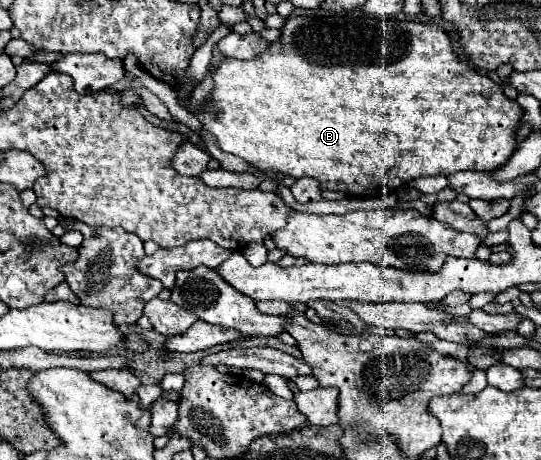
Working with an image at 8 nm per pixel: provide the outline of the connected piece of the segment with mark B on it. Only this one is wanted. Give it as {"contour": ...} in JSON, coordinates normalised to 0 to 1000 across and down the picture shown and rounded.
{"contour":[[[538,35],[519,61],[519,91],[501,96],[501,104],[475,122],[471,130],[427,130],[416,126],[409,143],[394,161],[397,191],[390,200],[394,235],[379,243],[372,257],[375,278],[397,291],[409,326],[449,343],[482,370],[523,374],[527,383],[556,387],[571,383],[590,391],[593,413],[630,413],[643,426],[710,428],[738,404],[752,402],[778,383],[808,383],[808,378],[841,378],[848,370],[919,370],[926,365],[941,339],[956,326],[956,283],[963,274],[963,257],[970,239],[930,204],[930,191],[915,183],[904,165],[893,165],[874,152],[874,143],[848,130],[837,113],[837,96],[823,61],[808,52],[771,52],[756,43],[730,39],[567,39],[567,35]]]}

